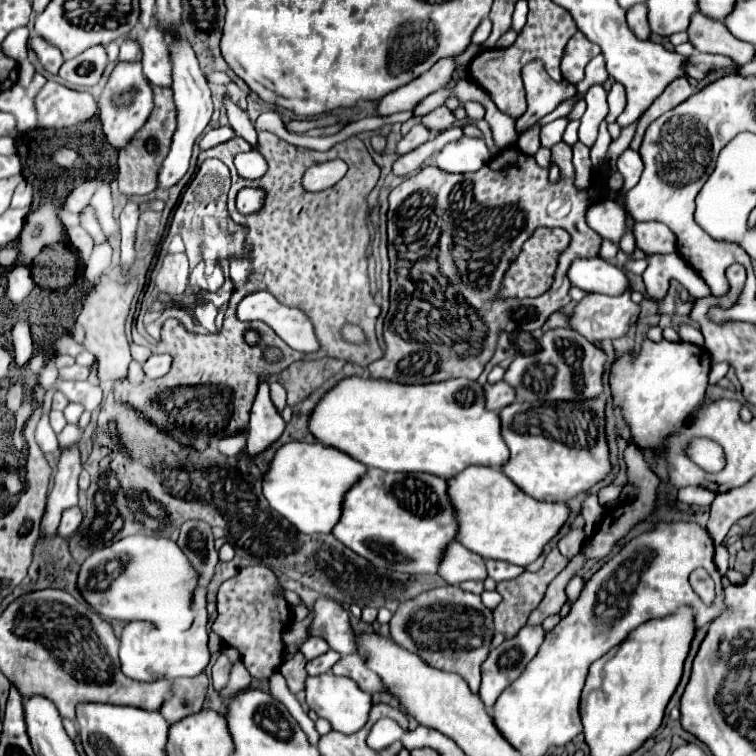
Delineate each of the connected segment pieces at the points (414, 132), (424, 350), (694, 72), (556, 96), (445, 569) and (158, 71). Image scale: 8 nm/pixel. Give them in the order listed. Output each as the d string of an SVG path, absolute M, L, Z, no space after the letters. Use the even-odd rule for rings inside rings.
M416 124L416 126L412 126L412 130L398 142L396 152L398 152L398 154L406 154L406 152L418 148L420 144L424 144L428 138L430 138L430 128L426 128L424 124Z
M558 142L556 146L552 146L552 162L560 166L562 170L562 180L558 184L550 184L548 182L548 170L550 168L542 168L538 166L538 162L534 160L534 156L522 152L516 146L504 148L500 150L500 154L496 154L484 168L480 168L478 172L472 174L450 174L450 172L440 172L440 168L426 166L422 168L418 174L414 174L412 178L408 178L406 182L402 182L398 188L394 188L390 192L390 210L388 210L388 252L390 252L390 308L392 308L392 316L386 316L384 320L384 342L386 342L386 350L384 356L376 362L372 362L368 366L370 378L382 378L382 380L390 380L390 382L402 382L402 384L430 384L430 382L442 382L442 380L450 380L450 378L470 378L470 380L478 380L478 376L482 374L486 362L492 358L494 348L496 348L496 338L502 330L506 332L514 332L514 330L524 330L524 332L532 332L542 328L542 324L548 320L548 316L560 308L564 308L572 298L568 296L570 292L570 280L568 280L568 264L572 264L572 258L596 258L600 254L600 246L602 246L602 236L592 232L592 228L588 228L588 222L584 220L584 212L588 212L588 208L604 198L606 192L606 182L602 172L596 172L596 180L592 180L592 184L584 190L578 190L574 186L574 178L576 172L572 168L572 148L566 142ZM422 204L434 204L434 214L438 216L450 216L450 222L454 226L454 244L456 242L470 242L470 244L460 244L464 250L466 246L470 246L470 258L468 264L464 264L462 268L456 268L458 274L458 282L452 284L452 292L448 292L440 304L440 308L436 308L436 304L428 304L428 308L424 308L424 286L416 284L416 276L410 276L410 266L404 266L404 272L400 272L400 268L396 268L396 264L402 264L396 254L408 254L410 244L418 242L416 240L416 230L412 230L412 226L416 228L416 220L422 220ZM540 226L548 226L548 228L564 228L570 232L572 236L572 244L570 250L566 250L560 260L558 260L558 272L554 276L554 284L550 286L548 292L544 292L542 296L534 298L534 300L518 300L518 298L506 298L506 300L496 300L496 292L500 286L500 280L504 276L504 272L508 270L510 262L518 256L522 244L532 236L532 232Z
M692 54L686 58L684 62L684 72L686 78L696 78L702 80L710 70L714 68L726 68L726 70L734 70L736 64L732 60L728 60L726 56L716 56L716 54Z
M538 60L526 64L526 68L522 70L522 80L524 80L524 86L526 86L528 110L524 112L524 116L520 116L516 120L516 132L518 134L522 134L528 126L536 124L540 118L550 114L558 106L560 100L576 96L574 84L570 84L566 80L554 82L544 72L544 68Z
M452 542L446 552L444 560L440 562L438 572L448 584L460 584L464 580L486 580L486 564L480 554L464 548L460 542Z
M136 26L124 38L136 40L136 44L140 44L140 48L144 52L144 56L142 56L144 76L148 80L152 80L152 84L170 86L172 84L170 56L168 56L168 44L166 44L162 32L156 26L150 26L150 28Z

